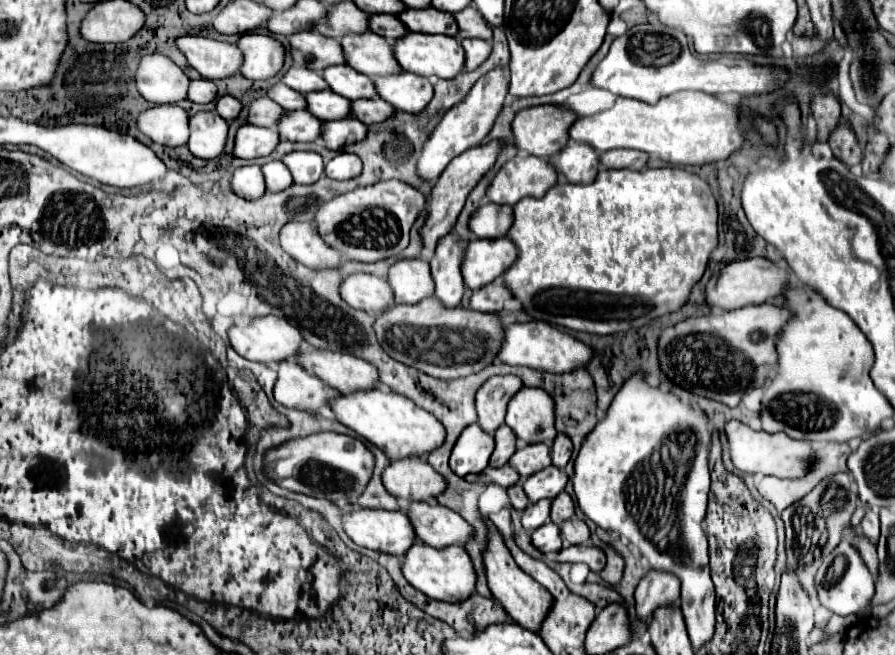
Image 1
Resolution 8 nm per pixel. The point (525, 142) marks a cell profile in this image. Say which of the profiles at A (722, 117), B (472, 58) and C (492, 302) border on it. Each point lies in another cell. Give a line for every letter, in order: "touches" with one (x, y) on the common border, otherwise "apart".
A: touches (567, 126)
B: apart
C: apart

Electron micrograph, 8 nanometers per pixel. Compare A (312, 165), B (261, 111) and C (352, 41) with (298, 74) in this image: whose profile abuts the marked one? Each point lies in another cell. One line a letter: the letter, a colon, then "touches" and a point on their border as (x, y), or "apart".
A: apart
B: apart
C: apart

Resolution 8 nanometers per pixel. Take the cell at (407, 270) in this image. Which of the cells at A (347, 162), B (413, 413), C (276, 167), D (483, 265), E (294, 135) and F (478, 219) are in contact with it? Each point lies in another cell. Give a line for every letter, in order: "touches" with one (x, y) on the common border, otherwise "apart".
A: apart
B: apart
C: apart
D: apart
E: apart
F: apart

